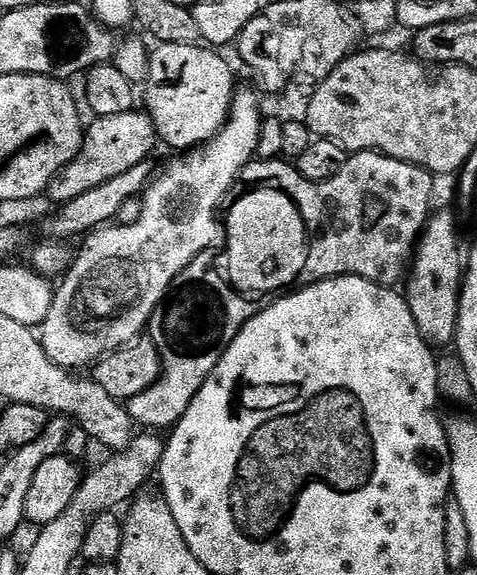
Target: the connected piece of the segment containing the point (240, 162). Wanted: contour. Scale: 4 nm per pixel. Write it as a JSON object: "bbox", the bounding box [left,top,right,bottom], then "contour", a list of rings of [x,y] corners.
{"bbox":[40,91,262,370],"contour":[[[235,91],[226,125],[210,139],[209,144],[175,155],[178,157],[159,176],[157,173],[151,179],[140,197],[140,211],[136,220],[131,224],[103,226],[85,237],[86,245],[79,252],[77,249],[70,269],[61,277],[62,285],[57,285],[52,306],[40,325],[42,349],[52,362],[61,368],[86,370],[111,352],[133,344],[147,331],[150,315],[170,289],[170,283],[199,254],[213,249],[219,243],[220,220],[214,217],[218,212],[218,203],[226,195],[231,195],[234,181],[247,164],[255,159],[262,123],[258,118],[257,98],[250,92]]]}

